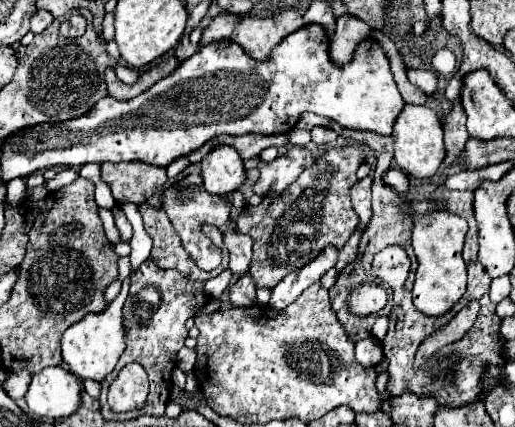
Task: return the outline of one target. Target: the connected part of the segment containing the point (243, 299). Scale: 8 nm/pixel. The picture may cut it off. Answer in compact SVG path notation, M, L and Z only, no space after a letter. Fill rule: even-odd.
M243 275L239 277L231 287L229 287L229 297L231 297L231 305L237 305L237 307L249 307L249 305L255 305L255 281L253 277Z

